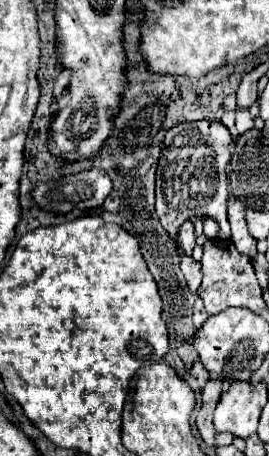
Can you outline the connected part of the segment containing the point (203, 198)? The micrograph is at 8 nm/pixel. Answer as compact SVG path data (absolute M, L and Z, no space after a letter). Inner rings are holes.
M198 120L198 122L184 122L170 128L162 140L162 154L156 170L156 214L162 222L186 222L196 218L198 214L226 214L228 202L228 176L226 164L232 158L230 152L232 136L222 122L212 120Z

